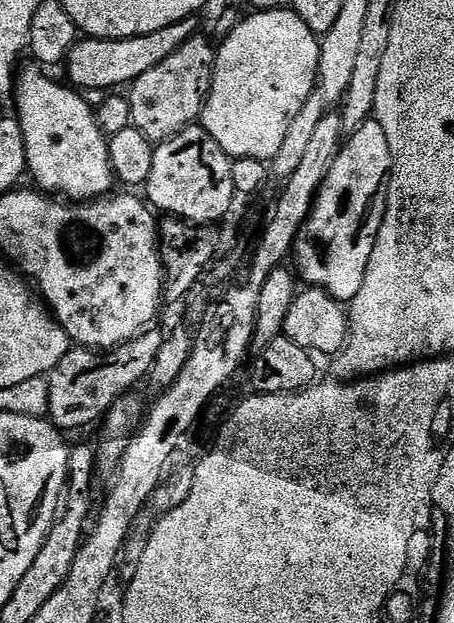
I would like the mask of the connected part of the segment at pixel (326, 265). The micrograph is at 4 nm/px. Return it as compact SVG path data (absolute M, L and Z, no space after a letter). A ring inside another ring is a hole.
M370 117L342 142L339 157L331 165L309 222L301 228L295 244L296 270L310 288L326 291L338 301L352 301L363 289L377 238L391 210L390 192L388 195L381 190L394 171L395 160L387 133L376 118Z

